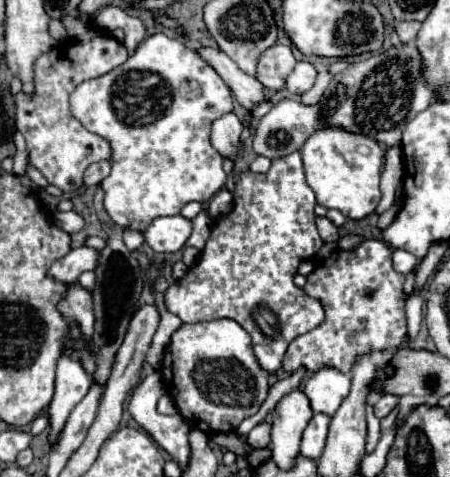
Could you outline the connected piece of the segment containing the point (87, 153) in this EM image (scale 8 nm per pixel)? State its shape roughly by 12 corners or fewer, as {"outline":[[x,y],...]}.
{"outline":[[62,18],[72,40],[36,60],[16,96],[30,164],[62,192],[110,158],[68,94],[128,58],[118,40]]}

